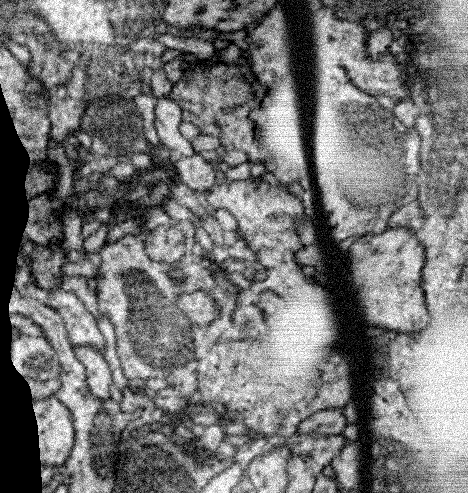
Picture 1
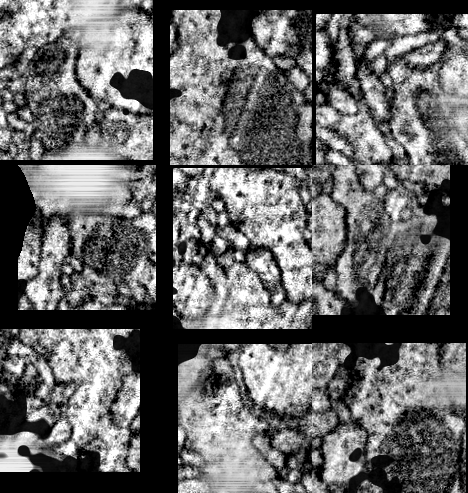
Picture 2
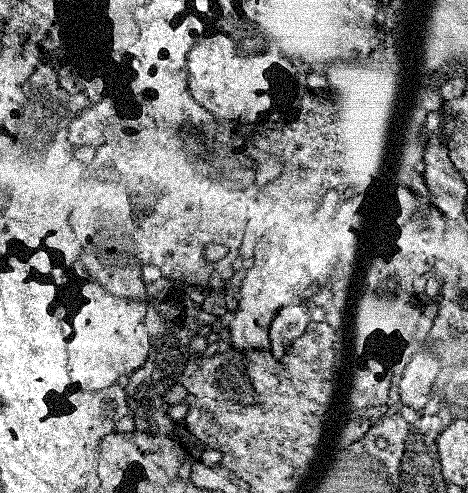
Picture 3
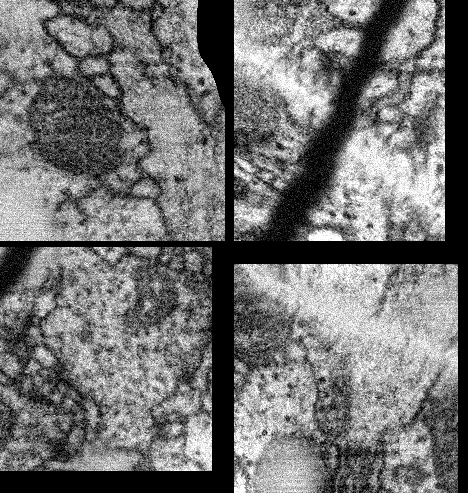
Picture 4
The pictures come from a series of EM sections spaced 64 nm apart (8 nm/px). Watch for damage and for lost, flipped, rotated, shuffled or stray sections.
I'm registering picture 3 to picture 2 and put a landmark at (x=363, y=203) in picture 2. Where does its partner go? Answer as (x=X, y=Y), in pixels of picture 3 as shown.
(x=423, y=429)

